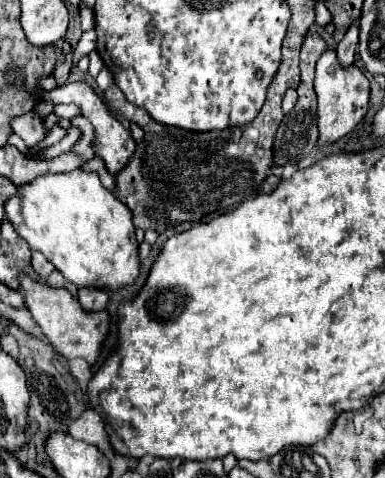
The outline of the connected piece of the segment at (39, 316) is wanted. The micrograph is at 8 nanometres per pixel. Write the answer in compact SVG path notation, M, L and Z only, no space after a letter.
M21 277L21 291L25 295L25 307L33 313L35 323L41 327L43 335L49 343L67 359L81 357L89 365L93 365L101 353L103 341L109 335L109 313L107 309L99 313L85 313L79 301L67 289L49 289L49 285L41 285L29 277Z

